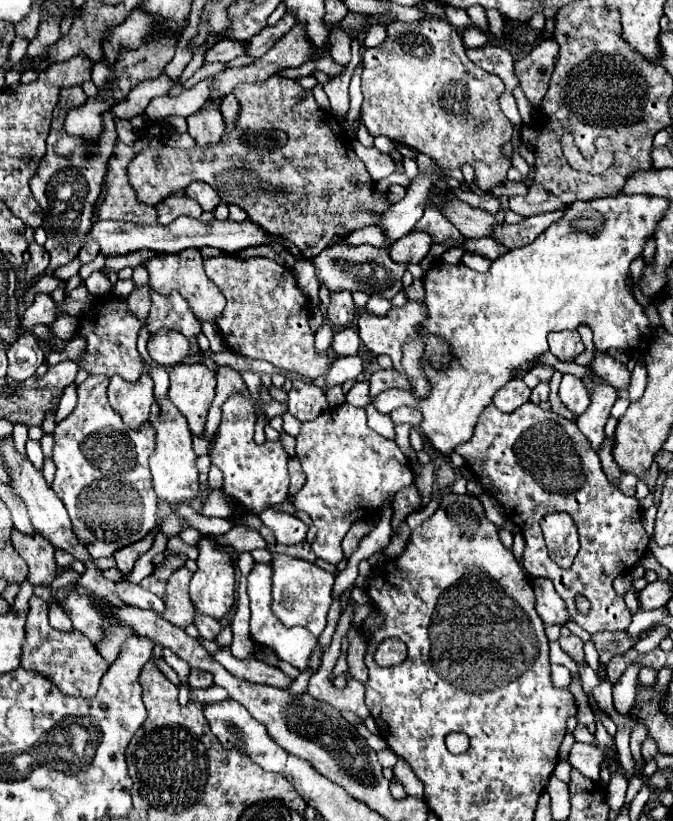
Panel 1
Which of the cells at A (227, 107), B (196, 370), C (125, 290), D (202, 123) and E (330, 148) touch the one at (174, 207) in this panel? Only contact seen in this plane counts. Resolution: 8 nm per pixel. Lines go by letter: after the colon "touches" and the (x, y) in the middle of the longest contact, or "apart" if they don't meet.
A: apart
B: apart
C: apart
D: apart
E: touches (169, 196)

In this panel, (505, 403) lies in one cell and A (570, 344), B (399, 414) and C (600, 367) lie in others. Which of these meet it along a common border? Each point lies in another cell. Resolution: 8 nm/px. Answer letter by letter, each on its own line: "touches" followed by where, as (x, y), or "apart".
A: apart
B: apart
C: apart

